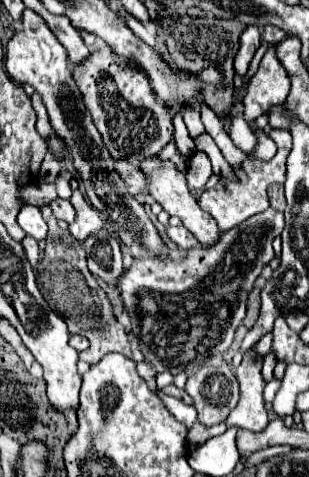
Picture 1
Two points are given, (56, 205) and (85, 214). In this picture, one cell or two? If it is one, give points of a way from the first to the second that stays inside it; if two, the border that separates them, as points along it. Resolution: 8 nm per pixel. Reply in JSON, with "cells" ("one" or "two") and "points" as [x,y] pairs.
{"cells":"two","points":[[70,199],[70,202],[72,203],[72,206],[74,206],[76,211],[76,219],[70,225]]}

